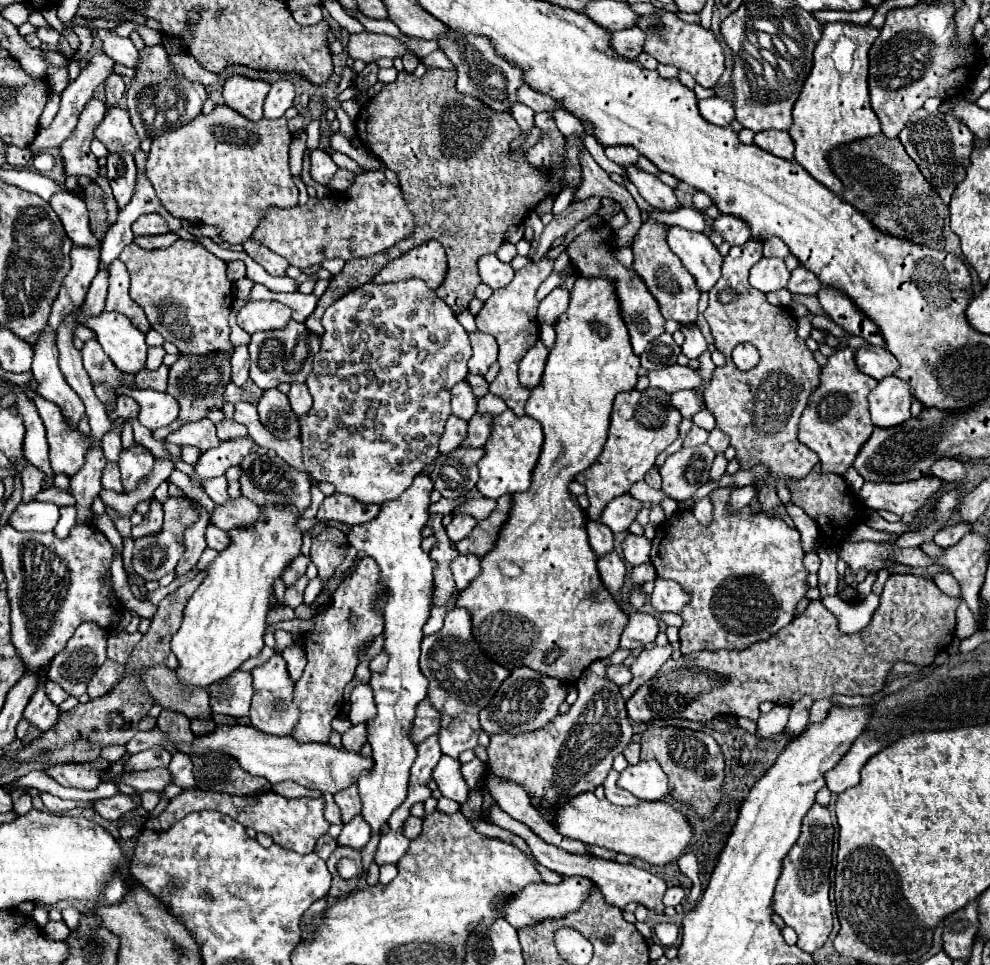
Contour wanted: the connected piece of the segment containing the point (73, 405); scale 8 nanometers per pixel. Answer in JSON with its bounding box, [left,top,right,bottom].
[32,326,84,426]

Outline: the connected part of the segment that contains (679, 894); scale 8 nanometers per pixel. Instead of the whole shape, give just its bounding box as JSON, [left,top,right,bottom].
[664,886,686,906]

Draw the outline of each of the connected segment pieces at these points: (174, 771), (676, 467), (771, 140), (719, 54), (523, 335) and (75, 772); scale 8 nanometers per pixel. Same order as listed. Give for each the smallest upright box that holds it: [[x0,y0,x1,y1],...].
[[168,754,196,788],[660,444,714,500],[754,130,792,160],[636,8,724,88],[476,258,554,416],[46,764,100,790]]

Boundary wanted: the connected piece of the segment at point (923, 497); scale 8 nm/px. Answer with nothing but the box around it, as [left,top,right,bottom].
[858,476,942,516]

